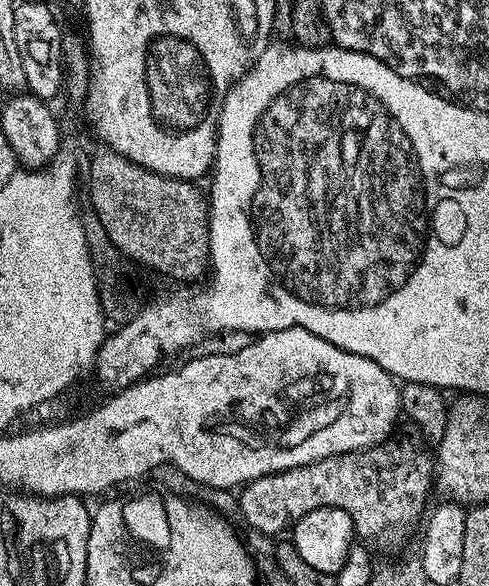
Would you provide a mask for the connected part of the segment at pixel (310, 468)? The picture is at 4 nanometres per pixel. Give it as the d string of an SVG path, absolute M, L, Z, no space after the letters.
M407 423L405 427L403 432L395 431L370 448L336 454L332 458L320 458L320 462L312 462L308 466L296 466L292 470L250 481L241 489L242 497L238 500L238 508L246 519L247 529L263 532L274 538L278 536L277 532L282 532L285 528L287 531L297 520L304 518L304 514L312 514L312 510L339 508L344 510L344 514L348 514L348 518L352 518L354 535L363 545L371 549L379 548L382 552L405 549L415 535L414 527L423 523L424 513L427 511L426 499L430 492L432 496L436 475L436 460L431 449L430 452L426 449L429 448L428 442L422 437L422 432L416 424Z

